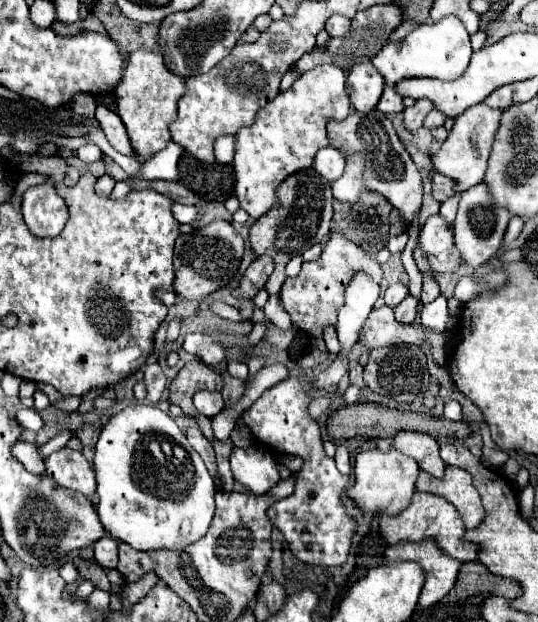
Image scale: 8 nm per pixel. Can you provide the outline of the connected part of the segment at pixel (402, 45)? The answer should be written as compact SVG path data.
M448 16L440 22L416 26L400 42L388 42L376 56L372 56L370 62L384 76L386 86L394 86L396 82L400 82L400 78L440 78L440 80L460 78L460 74L468 68L470 56L472 56L470 34L464 30L460 20Z

